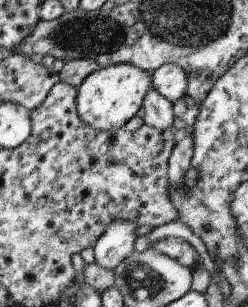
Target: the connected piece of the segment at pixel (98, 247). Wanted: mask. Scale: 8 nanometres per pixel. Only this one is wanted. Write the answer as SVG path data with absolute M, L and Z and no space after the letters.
M113 221L94 246L94 262L104 269L113 271L124 258L127 258L127 255L135 250L136 229L135 223Z

